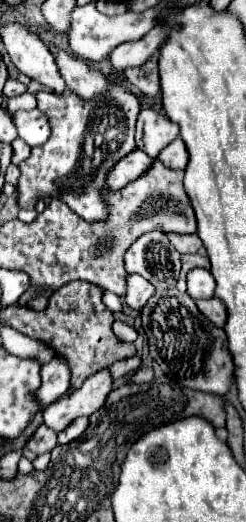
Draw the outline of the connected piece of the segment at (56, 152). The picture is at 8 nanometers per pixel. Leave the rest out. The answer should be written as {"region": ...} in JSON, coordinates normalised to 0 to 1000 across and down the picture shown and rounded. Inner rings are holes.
{"region":[[[451,159],[427,178],[435,186],[329,190],[313,178],[264,170],[256,178],[159,174],[150,205],[199,224],[207,266],[126,285],[126,297],[77,312],[77,397],[134,400],[159,381],[232,377],[264,385],[346,423],[402,423],[435,416],[427,389],[411,385],[402,362],[427,358],[435,328],[508,297],[549,285],[549,232],[573,213],[565,190],[508,167]],[[354,255],[378,259],[386,301],[346,297]]]}

